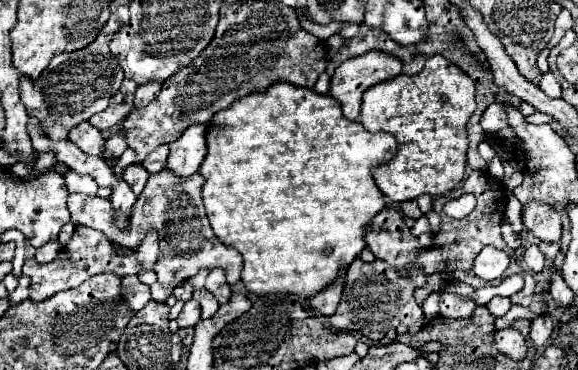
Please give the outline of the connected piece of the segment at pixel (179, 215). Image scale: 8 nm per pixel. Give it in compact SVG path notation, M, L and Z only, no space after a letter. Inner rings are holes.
M167 168L157 174L149 174L149 180L143 192L137 196L137 202L131 208L131 216L127 218L125 228L117 226L111 200L105 200L99 196L71 194L69 196L71 222L99 230L113 244L125 246L125 248L135 248L143 240L145 230L155 228L159 232L161 254L153 268L157 274L157 282L151 286L151 298L157 302L165 302L179 282L195 276L203 268L207 270L223 268L227 272L227 282L235 284L241 280L241 256L239 252L235 252L233 248L227 248L223 242L215 238L209 226L209 220L205 216L205 206L201 198L203 184L205 180L199 172L195 172L195 176L187 176L187 180L183 180L181 176L175 176L175 172L167 172Z

